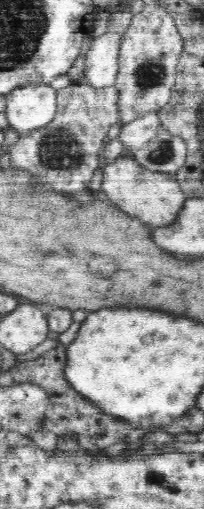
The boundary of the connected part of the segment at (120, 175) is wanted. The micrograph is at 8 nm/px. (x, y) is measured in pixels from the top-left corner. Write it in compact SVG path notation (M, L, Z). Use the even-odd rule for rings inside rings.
M131 153L124 157L118 156L114 163L102 166L104 166L102 168L104 194L112 200L116 208L120 208L130 216L136 216L144 224L150 224L150 226L154 224L157 227L168 226L176 220L179 210L188 199L182 192L175 175L146 169L134 159Z

